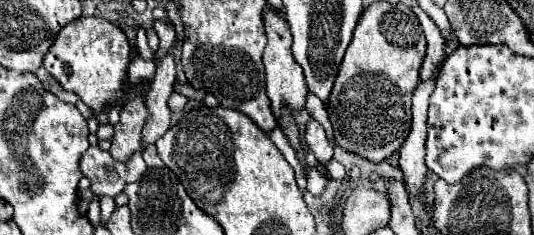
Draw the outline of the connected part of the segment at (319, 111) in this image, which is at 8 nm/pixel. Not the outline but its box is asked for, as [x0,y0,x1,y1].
[305,94,331,136]

